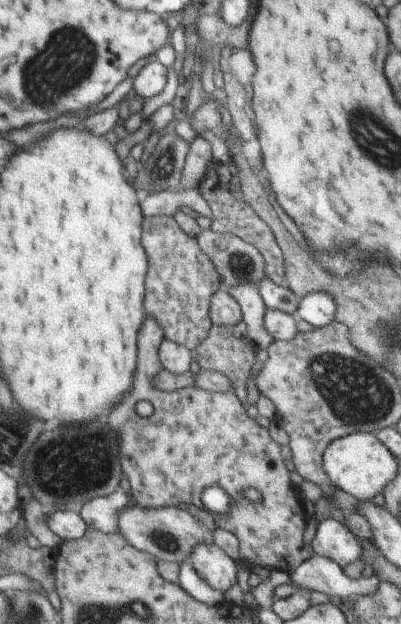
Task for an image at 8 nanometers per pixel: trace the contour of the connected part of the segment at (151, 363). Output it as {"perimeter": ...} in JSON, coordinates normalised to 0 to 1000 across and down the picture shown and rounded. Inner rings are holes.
{"perimeter":[[[367,510],[364,522],[354,526],[334,622],[314,635],[314,641],[289,652],[274,651],[264,659],[272,683],[297,704],[302,745],[317,763],[312,776],[324,780],[332,801],[364,817],[439,811],[509,814],[509,788],[534,779],[554,780],[574,793],[574,814],[564,824],[544,824],[541,845],[589,856],[589,862],[599,865],[599,888],[623,909],[638,910],[638,917],[668,917],[678,910],[723,917],[781,888],[778,881],[768,883],[753,873],[768,825],[751,809],[746,785],[728,776],[733,760],[723,760],[723,755],[733,748],[736,721],[726,720],[726,712],[706,715],[703,708],[693,708],[671,681],[643,681],[618,663],[618,647],[608,647],[579,627],[554,630],[514,625],[494,617],[439,627],[401,627],[384,620],[384,607],[409,588],[399,559],[411,535],[389,511]],[[349,644],[374,644],[382,662],[367,668],[349,667],[339,657]],[[613,780],[633,782],[648,792],[646,801],[623,804],[608,798]]]}

